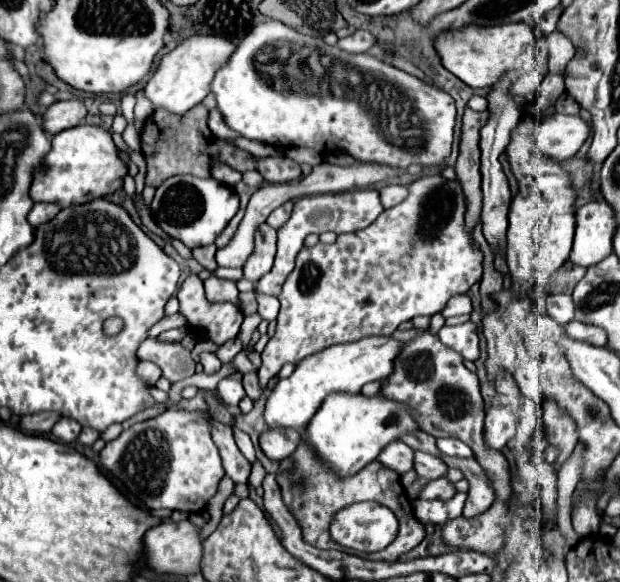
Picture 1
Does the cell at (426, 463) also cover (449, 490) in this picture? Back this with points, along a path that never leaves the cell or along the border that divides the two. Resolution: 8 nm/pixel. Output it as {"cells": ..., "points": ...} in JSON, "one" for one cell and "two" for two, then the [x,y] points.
{"cells":"two","points":[[418,498],[418,496],[421,494],[421,489],[424,486],[426,486],[426,484],[429,484],[434,480],[439,480],[440,478],[445,477]]}

